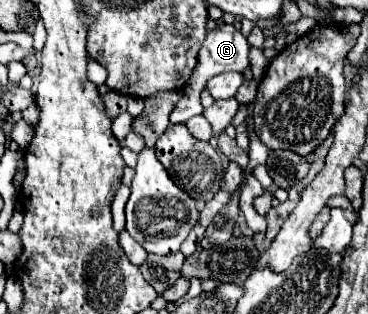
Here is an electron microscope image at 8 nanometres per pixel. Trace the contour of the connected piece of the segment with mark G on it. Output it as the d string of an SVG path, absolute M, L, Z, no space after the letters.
M221 25L217 29L213 29L211 33L207 33L205 37L205 43L199 51L199 57L197 57L197 64L193 75L189 77L189 83L185 85L185 95L179 99L179 103L175 105L173 113L171 113L171 125L177 125L177 123L187 123L189 117L195 117L203 113L203 106L199 101L199 95L205 87L205 83L219 75L219 73L227 73L227 71L239 71L243 73L247 67L249 67L249 45L247 45L247 37L237 31L233 25Z

